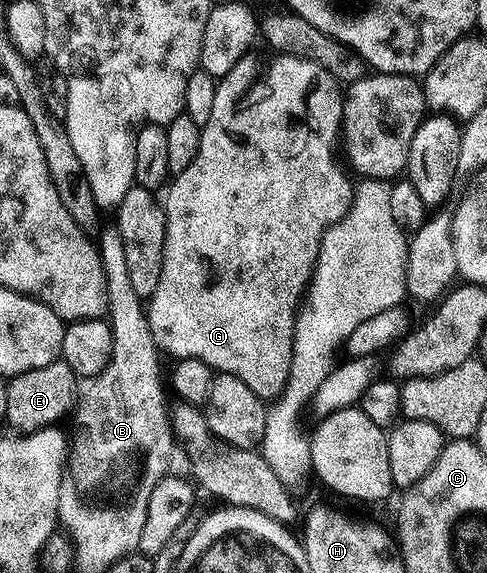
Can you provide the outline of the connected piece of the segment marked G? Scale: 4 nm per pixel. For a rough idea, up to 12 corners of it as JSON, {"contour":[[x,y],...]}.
{"contour":[[241,58],[164,191],[154,343],[281,397],[355,182],[322,66]]}

